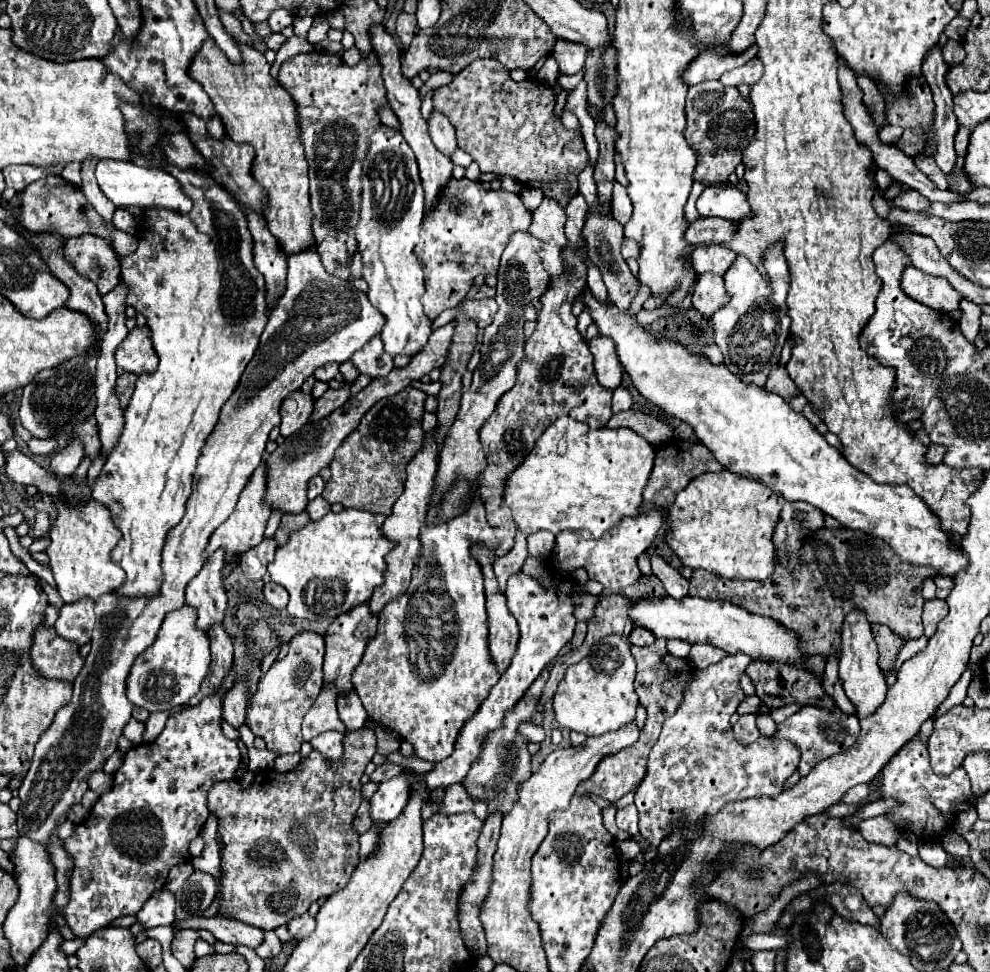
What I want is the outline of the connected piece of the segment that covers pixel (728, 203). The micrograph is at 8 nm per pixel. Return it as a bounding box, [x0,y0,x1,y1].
[696,188,750,220]

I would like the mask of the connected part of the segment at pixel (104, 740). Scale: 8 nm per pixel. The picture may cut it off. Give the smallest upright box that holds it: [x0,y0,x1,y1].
[18,248,384,914]

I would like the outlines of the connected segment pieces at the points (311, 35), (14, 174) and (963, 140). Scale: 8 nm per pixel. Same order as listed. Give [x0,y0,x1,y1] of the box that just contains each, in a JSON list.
[[306,18,330,44],[2,166,62,190],[956,128,970,156]]

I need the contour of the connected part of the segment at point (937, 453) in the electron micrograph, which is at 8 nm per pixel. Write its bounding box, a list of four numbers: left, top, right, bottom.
[926,444,944,464]

